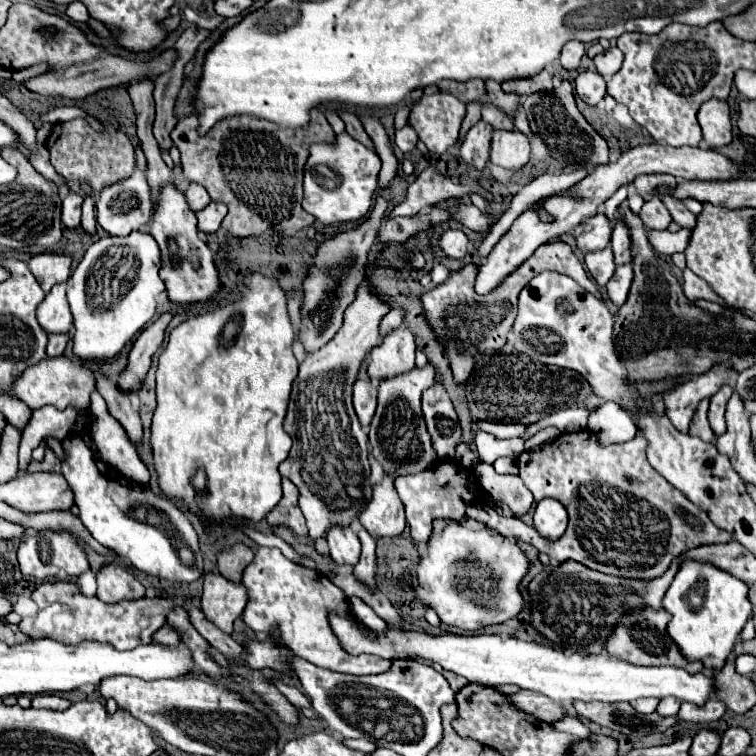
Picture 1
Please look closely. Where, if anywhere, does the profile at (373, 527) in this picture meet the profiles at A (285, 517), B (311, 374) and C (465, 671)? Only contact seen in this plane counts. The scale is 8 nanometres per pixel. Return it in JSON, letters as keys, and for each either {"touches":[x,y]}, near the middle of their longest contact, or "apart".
{"A":"apart","B":{"touches":[369,501]},"C":"apart"}

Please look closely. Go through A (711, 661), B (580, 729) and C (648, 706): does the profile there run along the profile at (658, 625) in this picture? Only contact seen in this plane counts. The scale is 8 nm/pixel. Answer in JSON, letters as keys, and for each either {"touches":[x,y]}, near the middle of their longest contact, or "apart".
{"A":{"touches":[676,645]},"B":"apart","C":"apart"}

